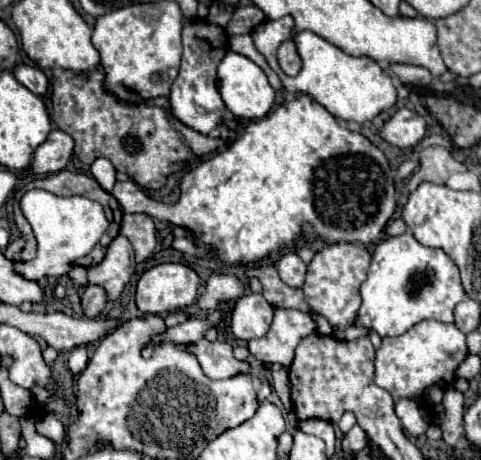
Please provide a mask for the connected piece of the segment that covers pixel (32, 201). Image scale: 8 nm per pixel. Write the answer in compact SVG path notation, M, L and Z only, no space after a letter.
M29 190L21 198L21 210L29 220L37 241L37 258L17 262L17 272L29 280L43 276L67 276L75 268L75 260L87 256L108 228L103 206L85 196L57 196L45 190Z

